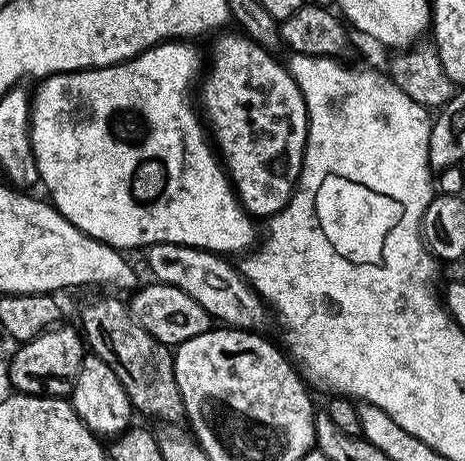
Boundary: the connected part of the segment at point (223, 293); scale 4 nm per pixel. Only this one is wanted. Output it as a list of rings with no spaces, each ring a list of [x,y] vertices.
[[[150,245],[149,269],[162,285],[174,285],[179,291],[187,291],[195,303],[199,303],[209,312],[214,322],[225,327],[264,330],[266,302],[261,300],[256,289],[250,287],[248,281],[241,276],[241,270],[232,260],[207,249],[196,249],[190,245]]]

